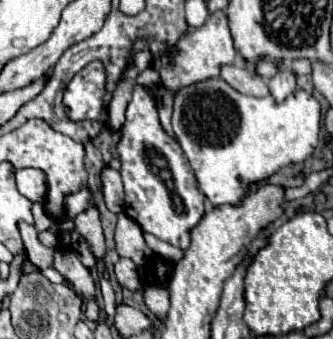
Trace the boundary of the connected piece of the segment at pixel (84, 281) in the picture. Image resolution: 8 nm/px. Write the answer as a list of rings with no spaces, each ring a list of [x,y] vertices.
[[[68,248],[56,250],[54,268],[84,298],[84,316],[86,316],[86,320],[98,322],[100,302],[96,298],[96,278],[92,276],[92,272]]]

